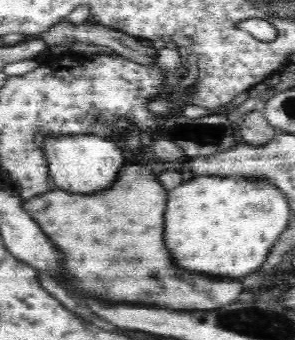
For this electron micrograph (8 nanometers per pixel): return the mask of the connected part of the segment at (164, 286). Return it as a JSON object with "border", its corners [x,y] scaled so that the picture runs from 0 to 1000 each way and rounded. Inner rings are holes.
{"border":[[[431,474],[403,506],[400,529],[376,547],[376,565],[349,565],[363,576],[254,574],[241,565],[186,556],[88,588],[78,615],[92,635],[129,659],[149,694],[193,735],[207,735],[214,788],[227,800],[214,835],[254,853],[261,865],[342,882],[342,888],[431,888],[478,894],[505,906],[573,906],[593,915],[729,912],[742,900],[783,894],[824,859],[820,835],[729,835],[729,824],[688,824],[688,812],[634,812],[634,800],[607,800],[593,776],[580,776],[580,753],[566,753],[566,729],[553,729],[553,612],[566,594],[569,562],[546,553],[546,535],[519,512],[512,491]],[[397,818],[424,818],[444,835],[356,835],[390,829]]]}

